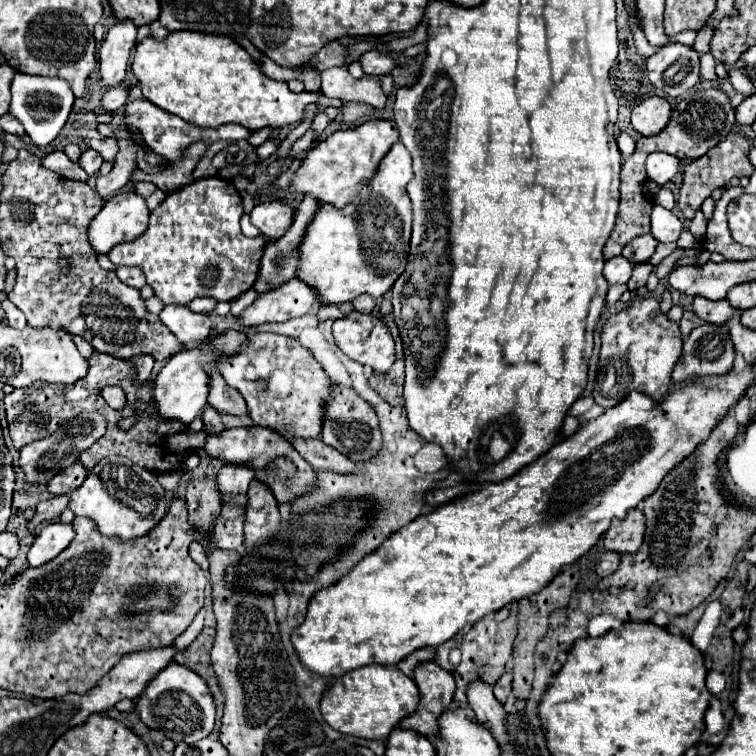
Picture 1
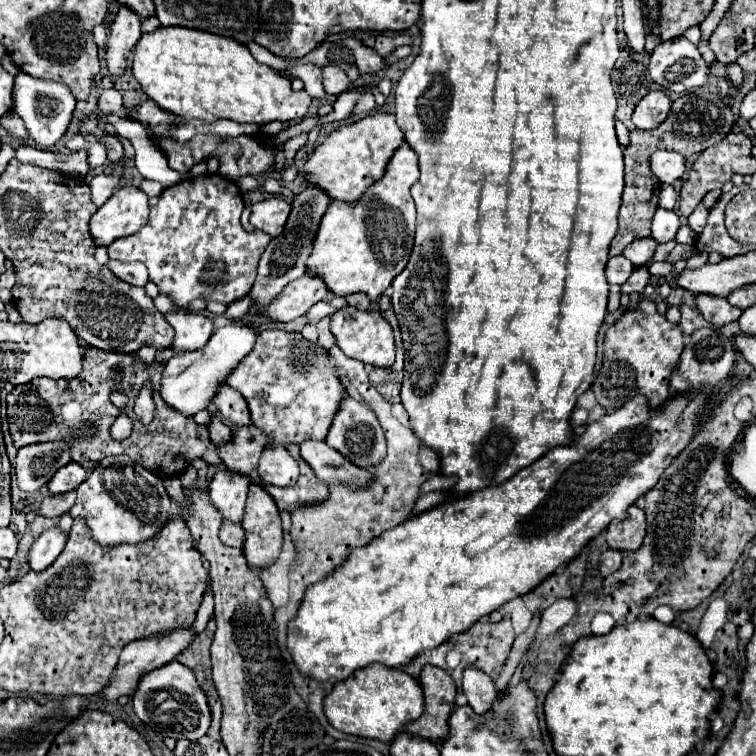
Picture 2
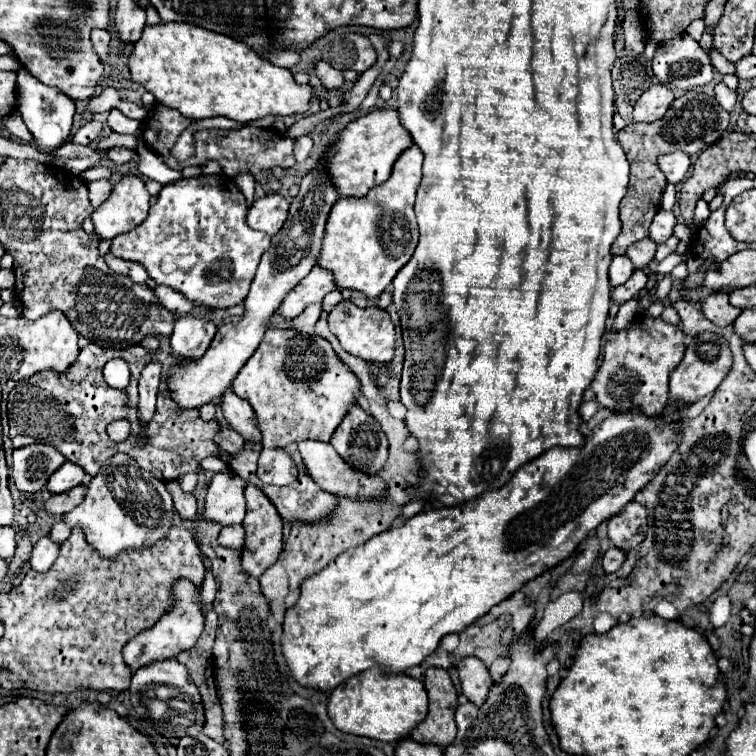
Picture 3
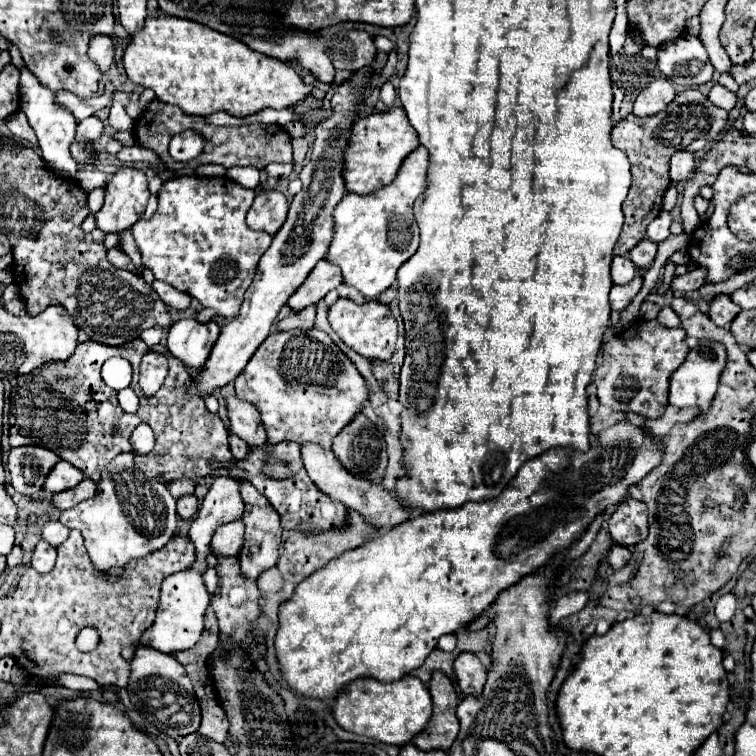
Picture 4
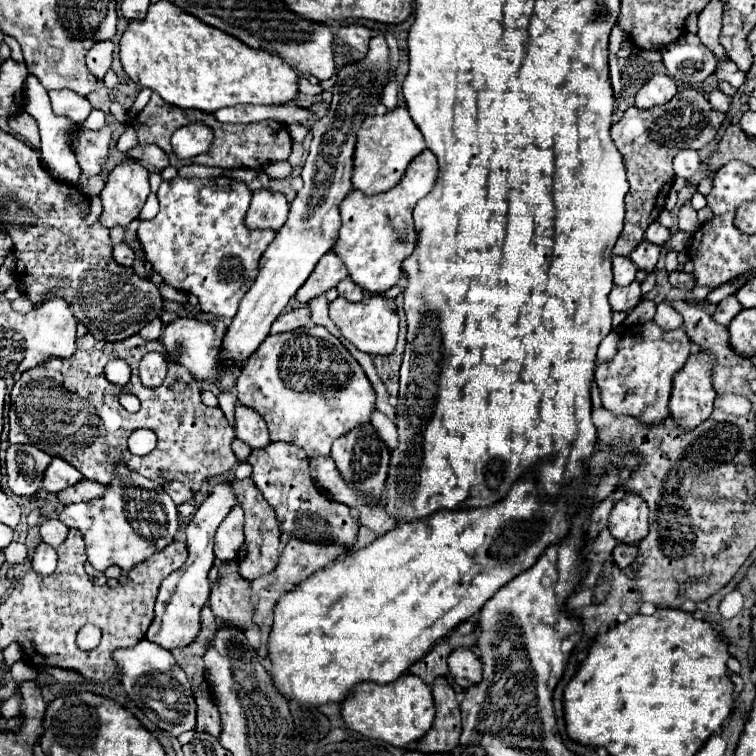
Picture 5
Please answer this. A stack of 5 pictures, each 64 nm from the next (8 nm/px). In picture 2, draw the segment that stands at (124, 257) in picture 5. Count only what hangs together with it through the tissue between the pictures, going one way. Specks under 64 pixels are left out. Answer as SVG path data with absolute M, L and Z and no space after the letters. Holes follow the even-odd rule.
M110 260L108 268L124 282L132 284L132 286L146 286L148 282L148 272L144 268L144 264L120 264L118 260Z

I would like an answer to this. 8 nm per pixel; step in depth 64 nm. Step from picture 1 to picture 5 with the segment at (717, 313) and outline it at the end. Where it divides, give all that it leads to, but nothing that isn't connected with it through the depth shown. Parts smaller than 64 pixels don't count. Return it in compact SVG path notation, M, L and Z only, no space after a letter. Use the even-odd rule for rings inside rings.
M726 296L726 298L716 306L716 312L714 312L712 318L714 318L718 324L728 326L730 320L732 320L740 310L742 310L740 302L738 302L734 296Z

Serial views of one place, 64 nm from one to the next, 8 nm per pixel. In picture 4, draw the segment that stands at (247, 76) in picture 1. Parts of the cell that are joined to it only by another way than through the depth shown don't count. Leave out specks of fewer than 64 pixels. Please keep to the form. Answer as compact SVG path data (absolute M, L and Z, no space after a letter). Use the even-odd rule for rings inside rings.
M164 14L146 20L146 26L132 38L130 46L126 48L122 62L128 78L134 84L154 90L158 100L166 104L174 104L184 114L190 116L210 116L214 112L228 112L232 116L244 118L264 108L276 108L276 110L294 108L296 104L304 102L314 88L314 86L306 86L288 62L280 62L260 52L252 52L240 40L204 28L196 22L176 20L174 16L164 16Z

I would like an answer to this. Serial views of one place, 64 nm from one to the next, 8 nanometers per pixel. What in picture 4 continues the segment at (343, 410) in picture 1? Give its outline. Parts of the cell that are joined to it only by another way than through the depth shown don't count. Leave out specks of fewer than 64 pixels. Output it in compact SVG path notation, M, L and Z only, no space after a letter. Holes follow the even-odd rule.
M362 412L334 436L332 452L336 452L338 460L348 472L354 472L354 476L364 476L368 480L384 478L388 464L384 434Z

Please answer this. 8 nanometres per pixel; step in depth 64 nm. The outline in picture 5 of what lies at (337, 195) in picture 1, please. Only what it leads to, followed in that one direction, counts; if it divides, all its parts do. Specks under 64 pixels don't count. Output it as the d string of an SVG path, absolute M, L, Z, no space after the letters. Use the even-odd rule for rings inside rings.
M398 106L384 116L368 116L356 134L352 188L366 194L380 194L384 190L390 190L398 184L400 176L404 176L412 158L418 156L424 148L424 138L420 136L414 120L408 116L406 106Z

